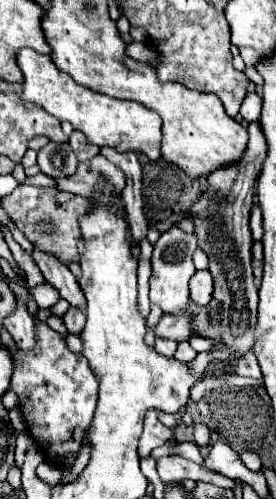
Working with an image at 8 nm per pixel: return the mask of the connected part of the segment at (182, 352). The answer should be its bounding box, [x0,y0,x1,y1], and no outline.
[173,341,197,363]

